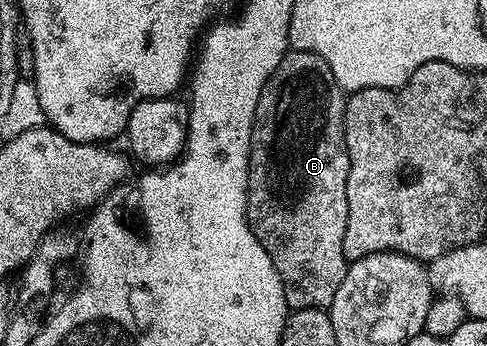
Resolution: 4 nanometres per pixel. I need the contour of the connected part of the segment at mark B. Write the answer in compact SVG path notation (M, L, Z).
M289 49L264 86L264 90L260 94L260 103L256 106L256 121L252 128L252 147L248 161L248 227L254 232L254 236L262 244L262 248L266 248L266 252L282 280L284 295L292 310L305 310L306 308L322 310L331 306L334 292L338 292L338 284L342 284L350 265L348 259L344 257L342 248L342 240L346 236L346 216L348 215L346 180L350 176L350 156L348 155L348 145L344 139L345 101L345 91L341 90L339 84L334 80L326 60L322 60L320 54Z

